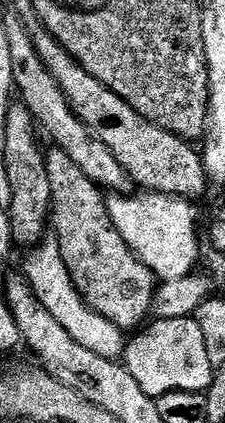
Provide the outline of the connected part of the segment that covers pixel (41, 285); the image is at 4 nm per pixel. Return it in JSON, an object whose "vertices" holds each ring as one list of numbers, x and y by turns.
{"vertices":[[43,238,26,253,28,254,27,272,25,271,27,283,30,284,41,304,57,318,57,322,61,322,61,326,65,326,65,330,69,330,69,334,78,344,105,358,118,361,125,352,124,329,109,322,85,303,81,293,75,289,73,278,65,266,65,258,61,258,58,239,50,239]]}

